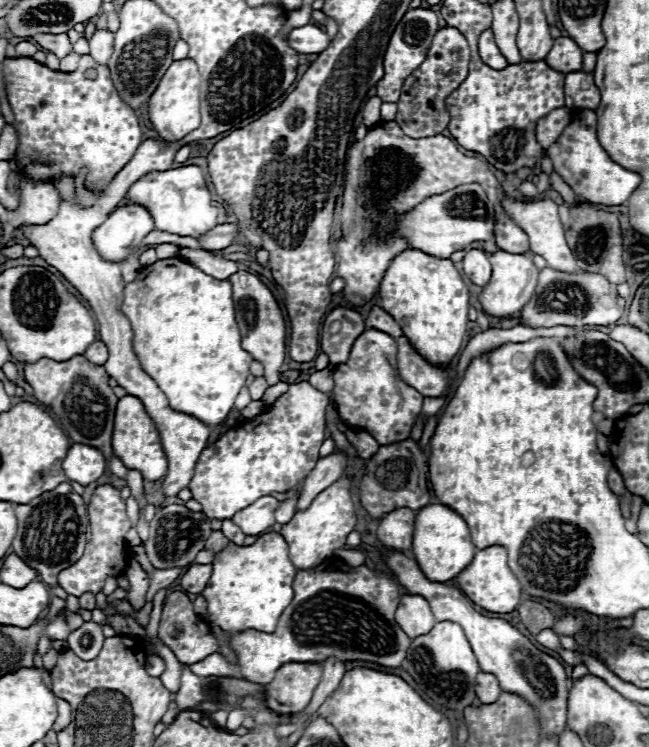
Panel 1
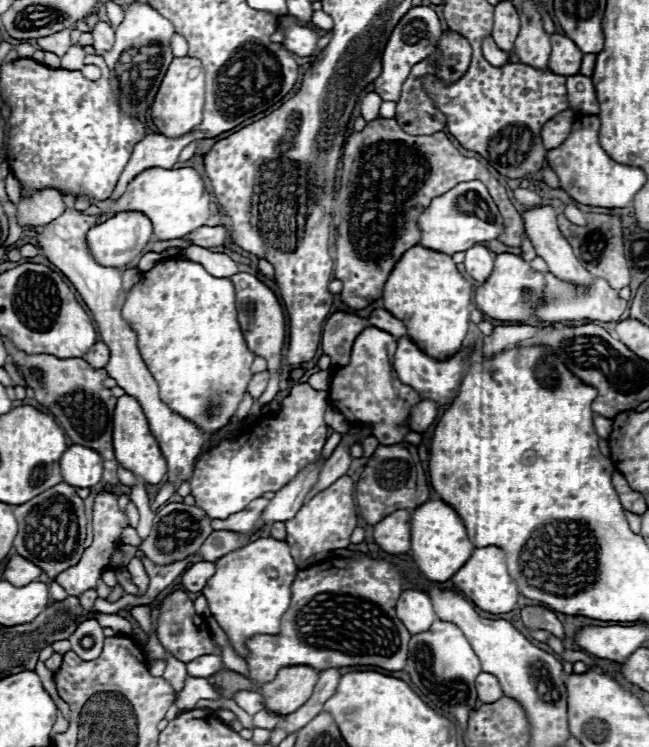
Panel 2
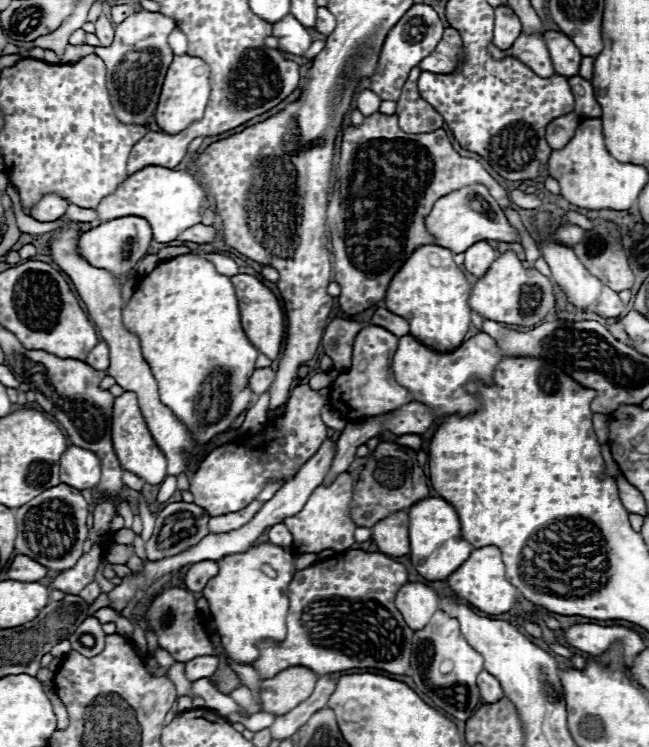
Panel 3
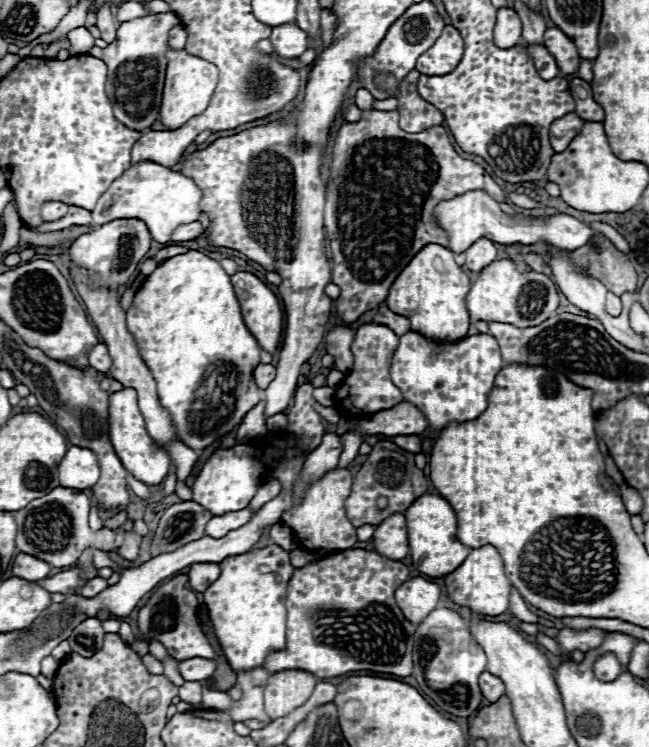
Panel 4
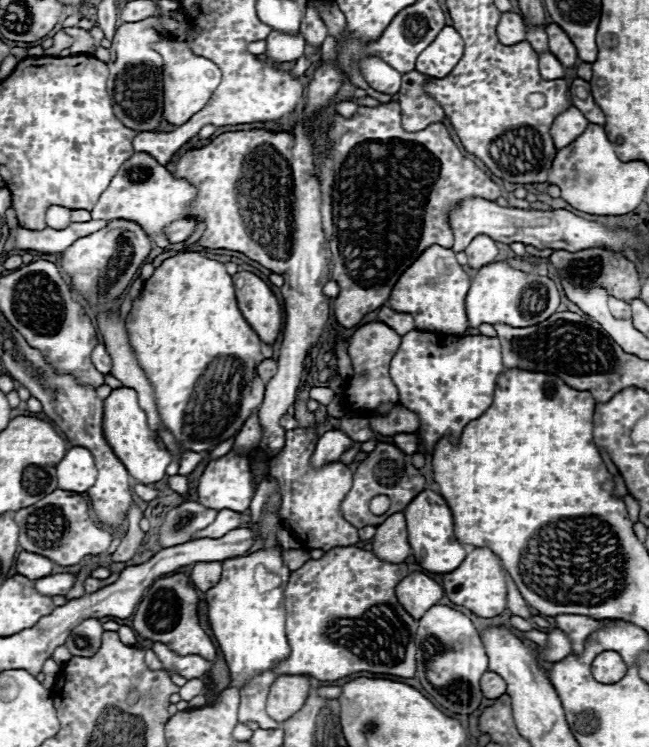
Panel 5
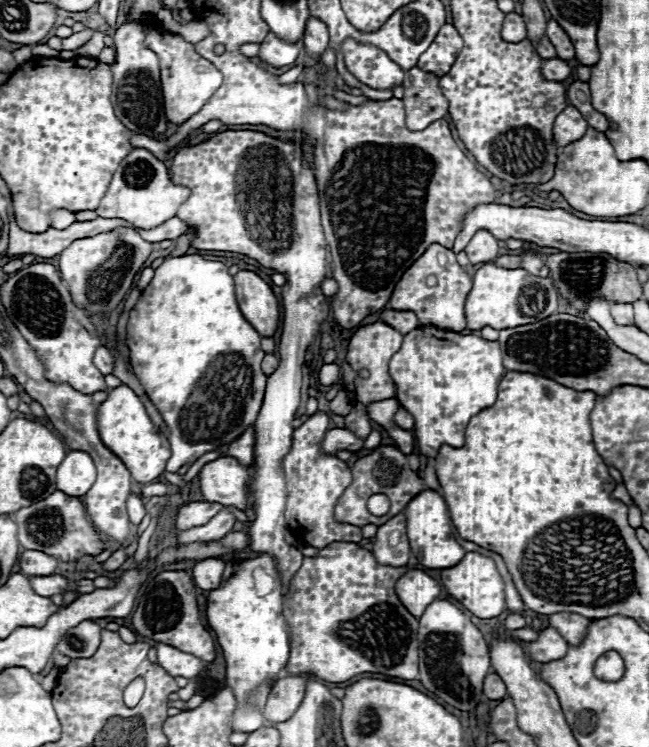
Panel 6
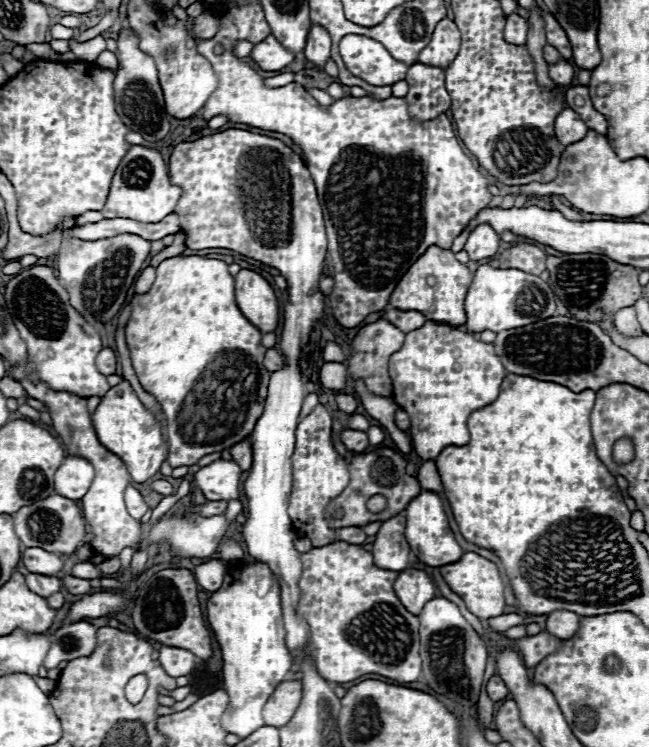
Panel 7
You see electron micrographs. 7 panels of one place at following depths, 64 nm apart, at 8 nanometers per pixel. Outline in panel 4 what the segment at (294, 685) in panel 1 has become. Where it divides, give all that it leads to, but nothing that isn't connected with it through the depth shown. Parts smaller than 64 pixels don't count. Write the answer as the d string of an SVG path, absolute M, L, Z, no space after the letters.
M284 670L272 674L264 690L264 710L272 720L290 714L290 710L296 710L310 698L316 682L318 678L306 670Z

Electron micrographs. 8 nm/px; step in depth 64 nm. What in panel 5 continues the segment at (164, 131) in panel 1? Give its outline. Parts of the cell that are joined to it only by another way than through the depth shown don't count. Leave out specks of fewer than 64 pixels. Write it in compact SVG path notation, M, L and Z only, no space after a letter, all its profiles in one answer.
M162 40L162 42L154 44L154 48L164 58L164 112L162 112L162 116L168 124L182 126L208 104L212 92L218 88L222 74L220 74L218 66L214 66L214 62L192 54L192 50L188 48L186 42Z

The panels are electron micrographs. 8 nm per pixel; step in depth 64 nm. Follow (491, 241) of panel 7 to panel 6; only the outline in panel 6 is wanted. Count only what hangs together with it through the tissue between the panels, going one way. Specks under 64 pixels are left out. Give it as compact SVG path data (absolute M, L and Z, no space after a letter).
M480 230L478 234L474 234L474 238L470 240L470 244L464 250L470 258L472 264L486 264L486 262L494 262L498 256L498 240L486 232Z

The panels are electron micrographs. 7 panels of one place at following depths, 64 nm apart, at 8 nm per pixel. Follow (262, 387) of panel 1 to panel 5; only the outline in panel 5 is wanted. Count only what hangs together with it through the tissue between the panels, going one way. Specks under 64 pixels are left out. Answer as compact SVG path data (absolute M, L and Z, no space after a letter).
M270 358L270 360L262 360L262 362L258 364L256 372L258 372L260 380L262 380L264 384L268 384L268 382L270 382L270 378L276 374L276 362L274 362L272 358Z

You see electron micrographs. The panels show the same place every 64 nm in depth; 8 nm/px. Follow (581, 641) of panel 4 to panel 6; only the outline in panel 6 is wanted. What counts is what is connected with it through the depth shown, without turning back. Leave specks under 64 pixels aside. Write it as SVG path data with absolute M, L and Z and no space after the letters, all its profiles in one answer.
M546 628L540 632L540 638L536 642L526 644L526 652L534 662L552 662L560 660L568 650L566 640L554 630Z

